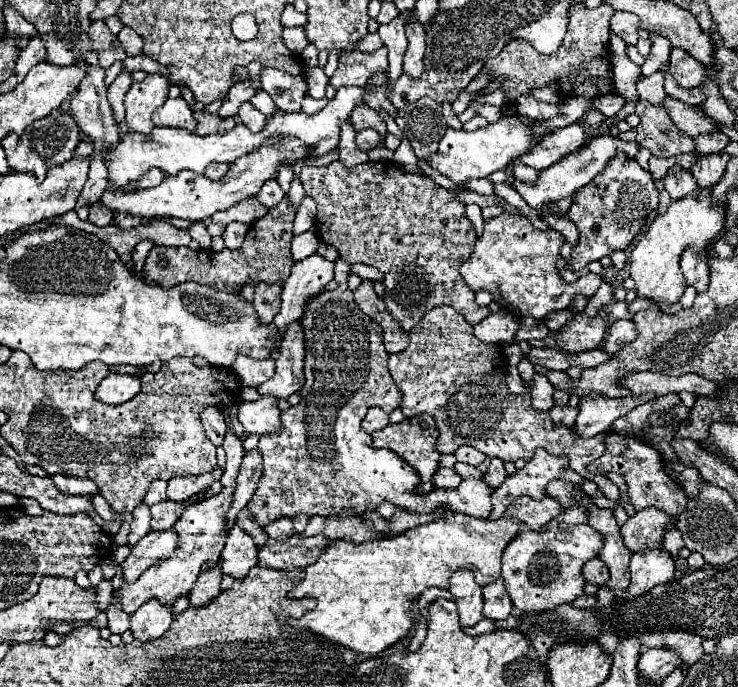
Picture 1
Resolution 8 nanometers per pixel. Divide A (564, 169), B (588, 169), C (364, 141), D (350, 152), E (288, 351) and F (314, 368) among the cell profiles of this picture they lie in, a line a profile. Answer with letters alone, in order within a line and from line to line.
A B
C
D
E
F

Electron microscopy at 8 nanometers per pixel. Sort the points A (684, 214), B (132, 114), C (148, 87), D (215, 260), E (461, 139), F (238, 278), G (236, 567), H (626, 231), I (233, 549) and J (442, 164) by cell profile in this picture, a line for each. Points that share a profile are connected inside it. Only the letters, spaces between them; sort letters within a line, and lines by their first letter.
A
B C
D F
E J
G I
H

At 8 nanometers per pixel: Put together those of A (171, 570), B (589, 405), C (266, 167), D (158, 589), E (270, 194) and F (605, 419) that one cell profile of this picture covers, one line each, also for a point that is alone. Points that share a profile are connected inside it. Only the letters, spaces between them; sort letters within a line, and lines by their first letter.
A D
B F
C
E

